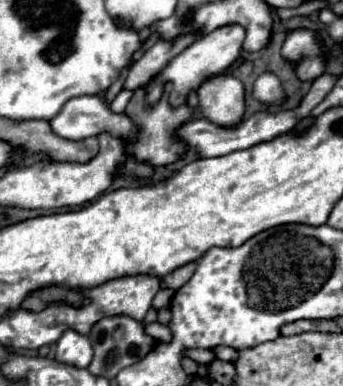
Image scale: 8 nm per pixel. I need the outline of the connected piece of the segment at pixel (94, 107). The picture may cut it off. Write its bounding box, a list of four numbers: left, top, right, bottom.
[50,94,132,140]

